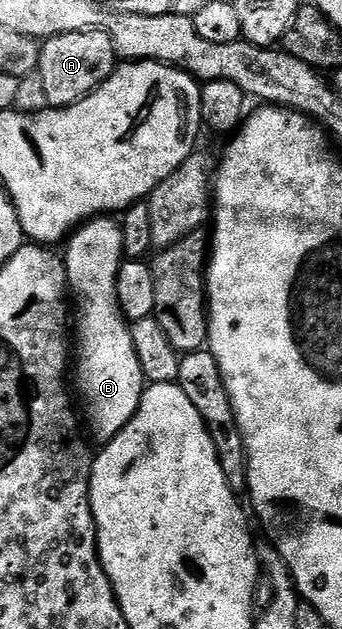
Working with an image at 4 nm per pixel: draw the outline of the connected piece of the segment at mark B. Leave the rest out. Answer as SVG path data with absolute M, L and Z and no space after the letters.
M94 218L80 225L68 237L64 248L65 279L72 303L75 305L75 368L77 364L77 392L85 403L83 424L87 432L89 427L88 435L93 435L98 440L98 445L104 446L129 425L147 387L145 371L135 350L131 324L122 314L117 297L117 279L125 260L121 225L113 218Z

